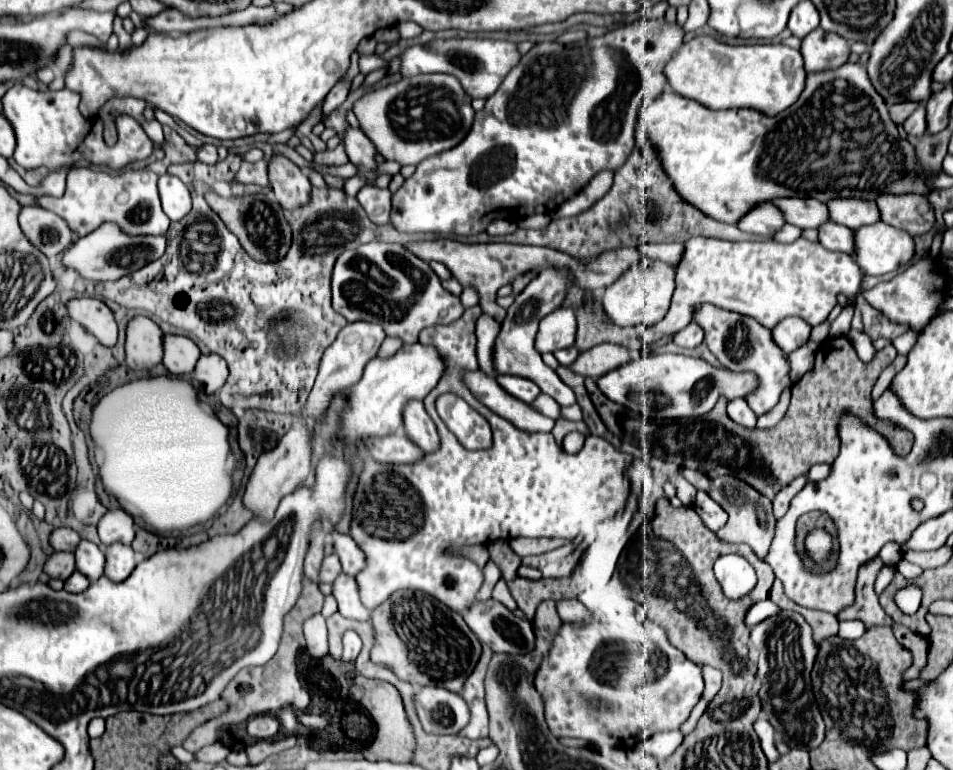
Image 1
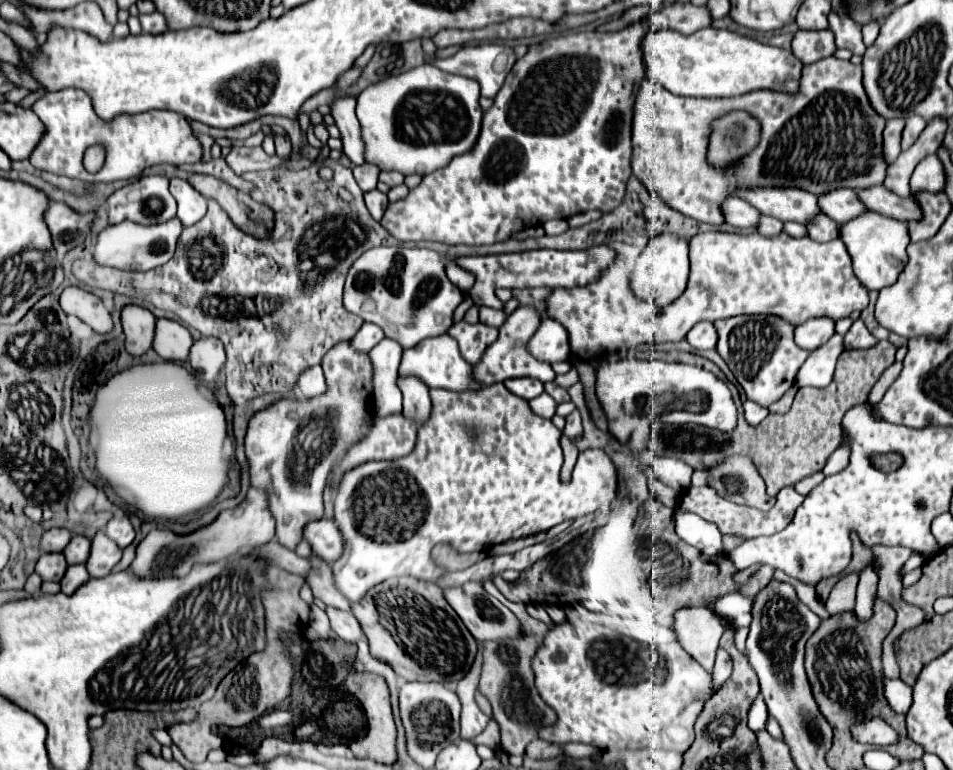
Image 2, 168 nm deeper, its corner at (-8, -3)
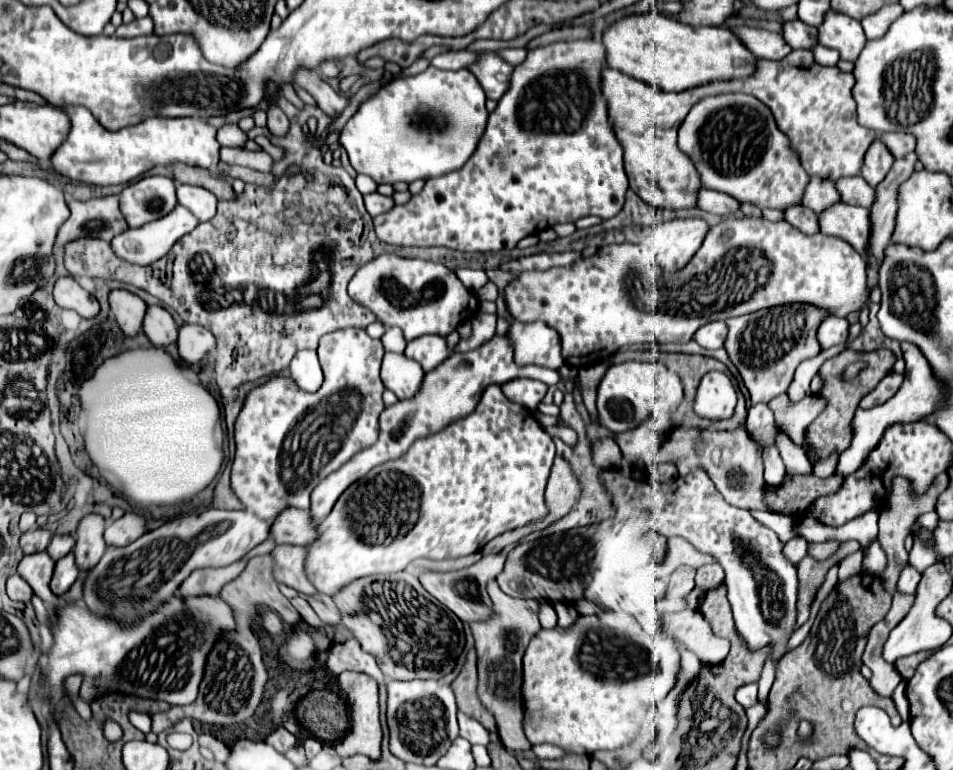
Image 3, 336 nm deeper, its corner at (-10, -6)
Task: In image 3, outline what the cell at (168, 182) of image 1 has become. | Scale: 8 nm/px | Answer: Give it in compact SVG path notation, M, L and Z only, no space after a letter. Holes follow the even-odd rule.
M176 183L176 197L178 197L178 203L184 205L186 209L190 209L190 213L198 221L208 221L216 213L218 199L210 191L202 189L202 187Z

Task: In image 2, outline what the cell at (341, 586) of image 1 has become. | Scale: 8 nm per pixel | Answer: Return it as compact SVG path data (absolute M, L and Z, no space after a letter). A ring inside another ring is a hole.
M310 556L310 570L304 576L304 582L312 588L314 598L322 600L326 606L350 610L350 602L344 596L340 596L340 592L332 586L332 572L324 560Z

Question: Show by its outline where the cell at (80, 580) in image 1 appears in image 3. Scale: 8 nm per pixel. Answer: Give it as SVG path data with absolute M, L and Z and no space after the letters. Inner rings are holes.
M62 557L60 561L56 561L56 569L54 569L54 577L52 577L52 583L50 583L50 589L56 597L64 595L72 583L78 579L78 567L74 563L74 557Z

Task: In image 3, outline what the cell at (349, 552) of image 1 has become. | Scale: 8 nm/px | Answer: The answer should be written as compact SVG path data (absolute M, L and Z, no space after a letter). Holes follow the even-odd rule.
M286 509L272 523L272 537L276 543L310 547L318 539L318 523L314 523L310 511Z

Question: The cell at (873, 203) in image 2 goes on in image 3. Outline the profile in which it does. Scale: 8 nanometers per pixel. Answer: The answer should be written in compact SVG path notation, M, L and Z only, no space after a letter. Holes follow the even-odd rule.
M860 175L856 177L844 177L844 179L838 179L836 183L840 195L842 195L842 201L848 203L848 205L860 205L860 207L866 207L870 209L870 203L874 203L874 193L876 189L870 187Z

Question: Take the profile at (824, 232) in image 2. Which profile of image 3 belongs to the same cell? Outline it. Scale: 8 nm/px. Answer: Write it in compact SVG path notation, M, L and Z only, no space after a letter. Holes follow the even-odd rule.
M796 205L790 207L788 211L784 211L786 221L790 225L794 225L796 229L800 229L806 235L814 235L820 233L820 225L818 225L818 215L812 209L806 209L804 205Z

